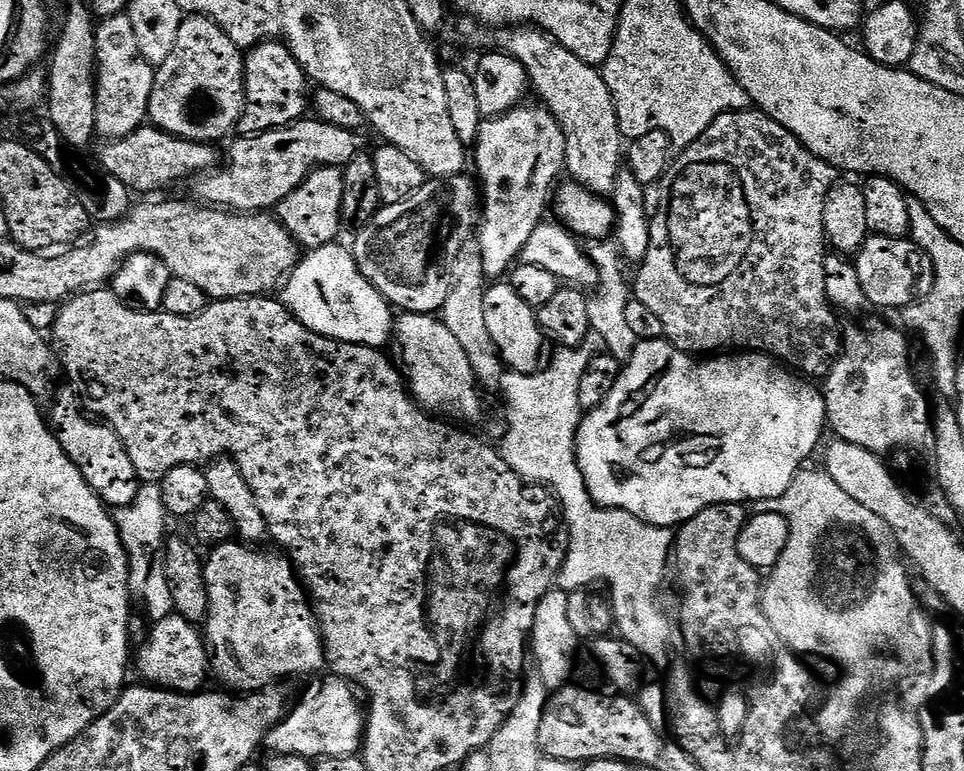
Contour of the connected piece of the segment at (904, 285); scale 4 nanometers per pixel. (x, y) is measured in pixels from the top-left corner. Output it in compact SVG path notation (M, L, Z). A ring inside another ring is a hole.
M869 235L867 242L855 253L854 263L862 290L866 290L869 305L875 308L903 310L913 302L928 296L934 286L934 266L930 254L910 238Z

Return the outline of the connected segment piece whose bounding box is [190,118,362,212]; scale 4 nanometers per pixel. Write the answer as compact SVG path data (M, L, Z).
M319 118L296 120L284 128L260 132L257 136L241 135L240 140L231 141L232 149L225 164L223 161L212 171L191 181L191 195L205 205L235 212L275 209L307 178L309 172L327 166L348 165L362 152L360 135L359 131L327 124Z

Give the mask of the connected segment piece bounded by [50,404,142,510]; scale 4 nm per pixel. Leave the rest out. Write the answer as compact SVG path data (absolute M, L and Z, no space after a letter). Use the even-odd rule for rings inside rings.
M64 404L58 405L53 410L52 416L50 412L50 420L62 450L66 450L70 462L78 466L90 490L98 493L109 509L115 510L135 502L137 494L140 493L142 481L134 470L134 462L130 462L130 454L126 452L122 438L118 438L113 428L109 428L107 423L99 419L87 420L83 410L76 404L70 405L69 408Z

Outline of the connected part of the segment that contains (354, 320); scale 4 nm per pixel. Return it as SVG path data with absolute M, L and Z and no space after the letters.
M337 242L311 249L297 264L296 269L288 275L288 279L284 281L282 303L304 326L326 338L383 349L384 343L387 340L391 341L394 336L393 305L389 304L388 299L368 281L366 274L362 274L355 256L347 247L343 248L342 245L343 243Z

